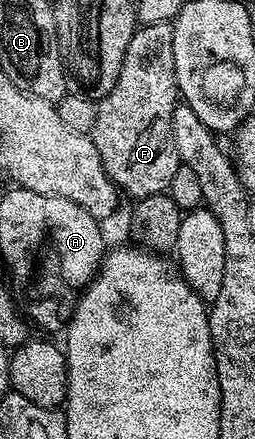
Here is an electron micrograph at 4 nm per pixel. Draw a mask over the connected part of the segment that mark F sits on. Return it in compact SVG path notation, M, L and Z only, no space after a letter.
M159 23L158 25L140 25L137 26L134 37L130 37L130 45L126 45L126 57L122 61L122 69L118 73L118 81L114 81L114 89L110 89L110 93L106 93L98 100L96 104L96 120L90 132L92 136L92 144L98 149L102 165L106 169L106 173L112 178L112 182L116 184L121 192L124 191L129 195L132 201L145 199L151 195L159 195L167 192L170 180L173 179L174 173L178 173L178 169L182 166L178 157L178 149L174 145L174 137L172 136L172 118L174 117L174 109L178 106L178 88L176 86L176 70L174 69L174 33L172 32L172 23Z

